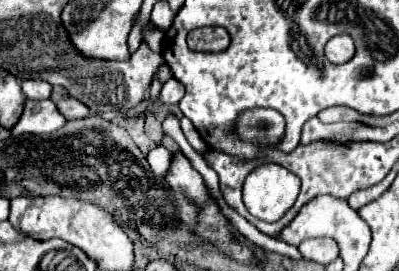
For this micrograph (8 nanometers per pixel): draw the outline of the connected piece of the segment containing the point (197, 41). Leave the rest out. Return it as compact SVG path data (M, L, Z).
M204 27L188 35L188 47L192 51L224 51L228 49L230 37L222 27Z

